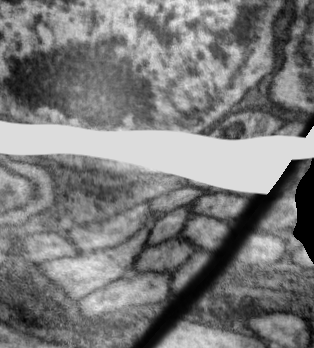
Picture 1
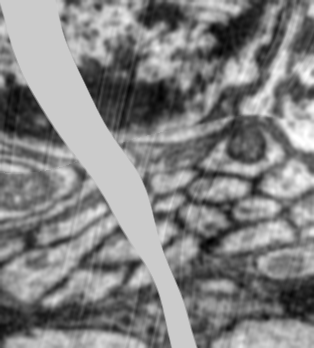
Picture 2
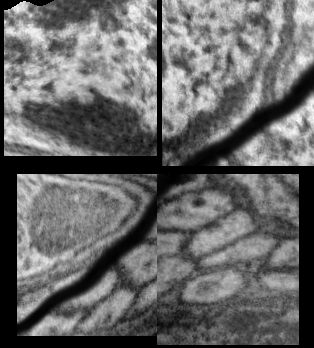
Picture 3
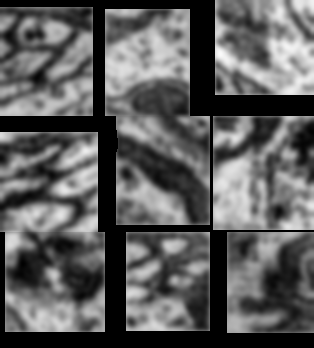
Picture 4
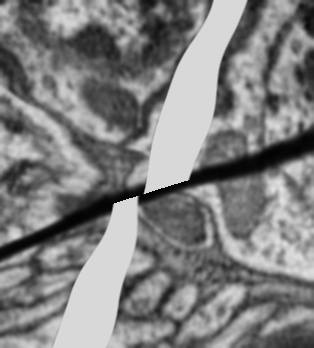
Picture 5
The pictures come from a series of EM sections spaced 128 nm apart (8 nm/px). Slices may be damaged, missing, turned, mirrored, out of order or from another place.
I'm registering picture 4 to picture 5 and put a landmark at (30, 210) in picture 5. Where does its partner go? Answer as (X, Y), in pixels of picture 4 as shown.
(294, 286)

